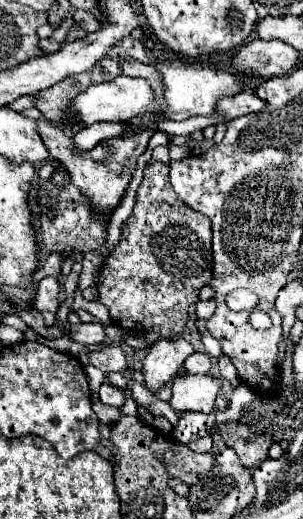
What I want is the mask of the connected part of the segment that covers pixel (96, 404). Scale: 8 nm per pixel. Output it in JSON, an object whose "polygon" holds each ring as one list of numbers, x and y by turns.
{"polygon":[[93,400,93,410,99,416,99,420,103,424,113,424,119,416,121,416,121,408,113,408,113,406,103,406,99,400]]}

